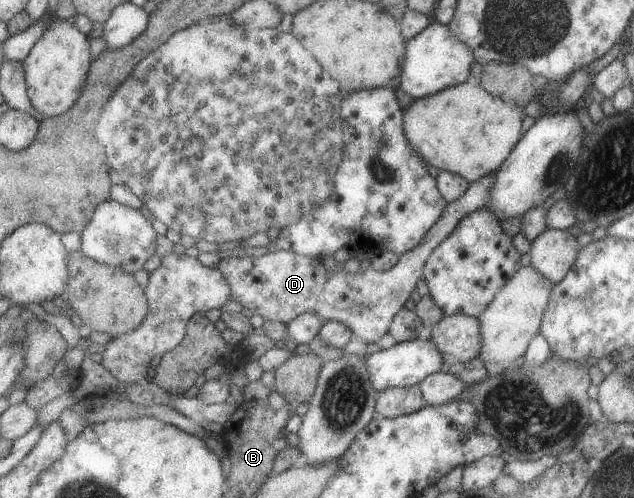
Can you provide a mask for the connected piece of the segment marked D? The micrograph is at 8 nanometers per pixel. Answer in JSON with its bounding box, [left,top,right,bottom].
[218,169,497,346]

